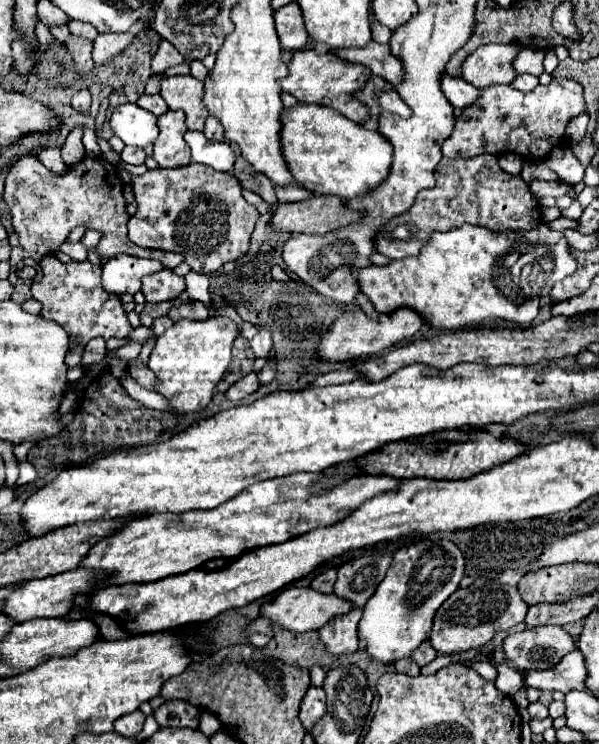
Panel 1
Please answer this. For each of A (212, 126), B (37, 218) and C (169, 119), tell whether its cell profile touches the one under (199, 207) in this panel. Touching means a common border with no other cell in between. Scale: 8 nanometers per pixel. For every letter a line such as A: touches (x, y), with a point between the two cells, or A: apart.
A: apart
B: touches (150, 247)
C: touches (174, 167)

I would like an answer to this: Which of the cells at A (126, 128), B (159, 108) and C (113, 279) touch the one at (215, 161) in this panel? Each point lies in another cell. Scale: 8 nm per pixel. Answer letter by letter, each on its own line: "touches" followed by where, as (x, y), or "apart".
A: apart
B: apart
C: apart

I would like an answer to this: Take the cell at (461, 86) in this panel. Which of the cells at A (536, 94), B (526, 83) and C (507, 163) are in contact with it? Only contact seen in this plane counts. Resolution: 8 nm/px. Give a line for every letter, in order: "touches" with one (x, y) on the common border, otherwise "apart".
A: touches (473, 101)
B: apart
C: apart

